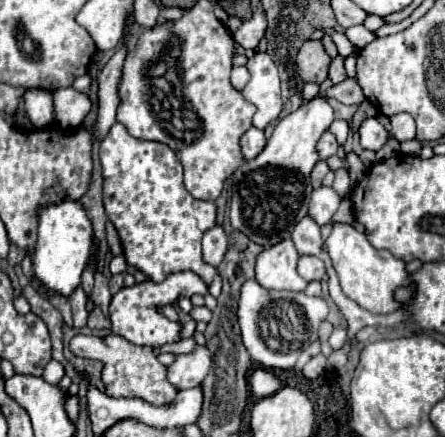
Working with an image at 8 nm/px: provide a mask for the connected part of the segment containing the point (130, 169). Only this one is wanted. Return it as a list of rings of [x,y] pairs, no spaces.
[[[114,123],[100,145],[104,169],[104,207],[114,223],[128,265],[152,281],[164,281],[172,273],[192,271],[212,285],[216,269],[202,263],[202,235],[216,225],[216,203],[194,199],[182,179],[176,153],[158,141],[132,137],[122,123]]]

